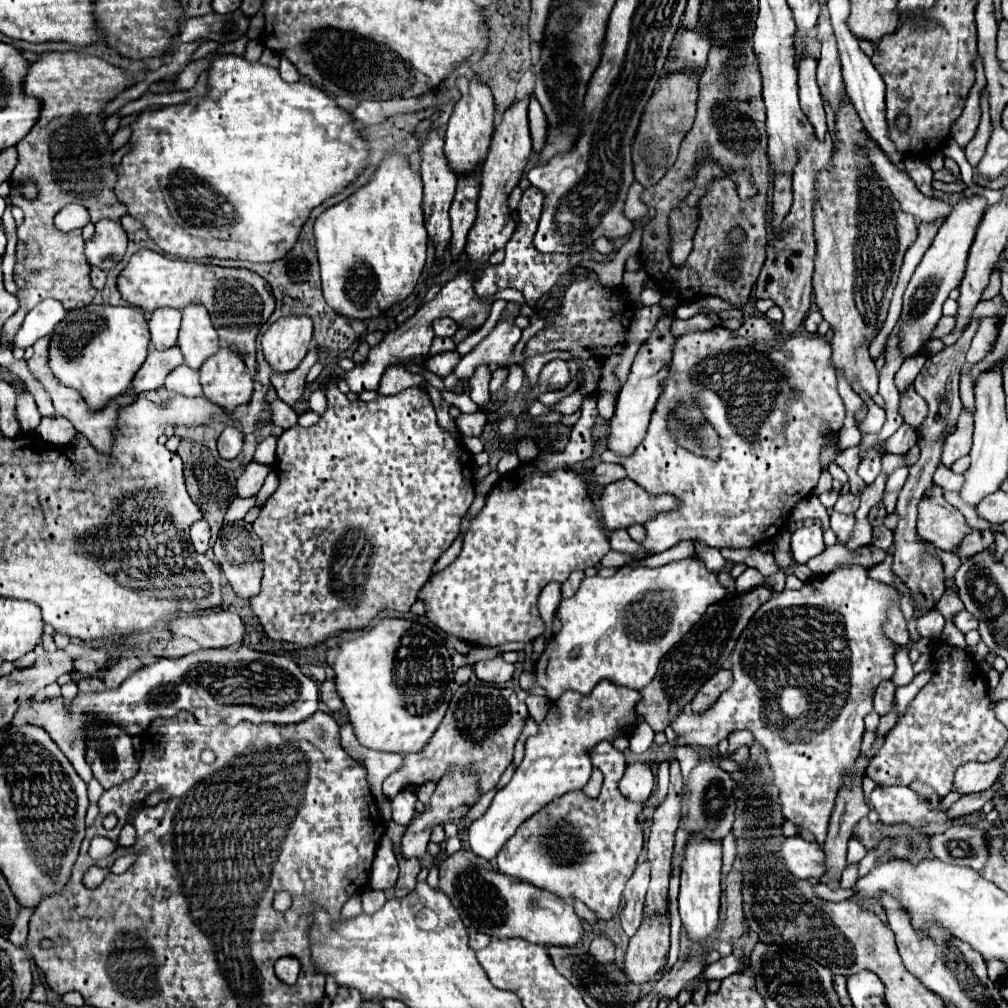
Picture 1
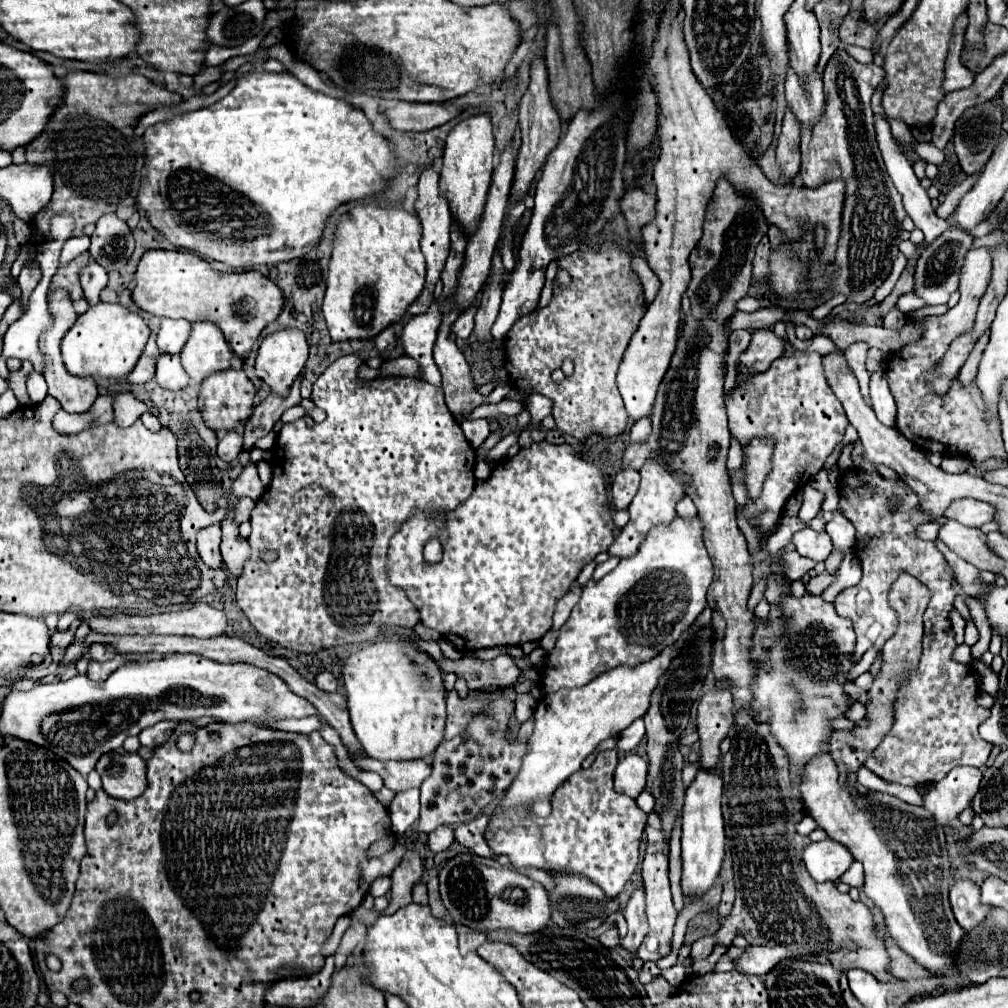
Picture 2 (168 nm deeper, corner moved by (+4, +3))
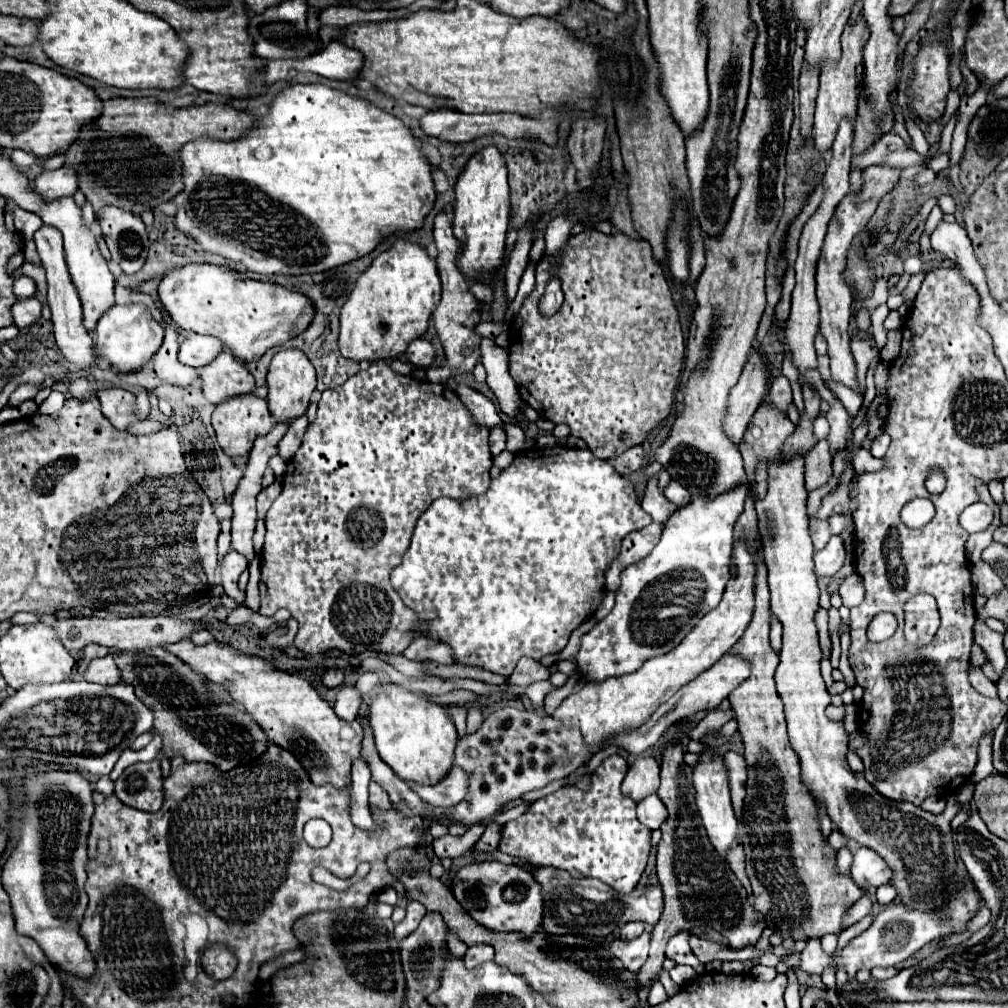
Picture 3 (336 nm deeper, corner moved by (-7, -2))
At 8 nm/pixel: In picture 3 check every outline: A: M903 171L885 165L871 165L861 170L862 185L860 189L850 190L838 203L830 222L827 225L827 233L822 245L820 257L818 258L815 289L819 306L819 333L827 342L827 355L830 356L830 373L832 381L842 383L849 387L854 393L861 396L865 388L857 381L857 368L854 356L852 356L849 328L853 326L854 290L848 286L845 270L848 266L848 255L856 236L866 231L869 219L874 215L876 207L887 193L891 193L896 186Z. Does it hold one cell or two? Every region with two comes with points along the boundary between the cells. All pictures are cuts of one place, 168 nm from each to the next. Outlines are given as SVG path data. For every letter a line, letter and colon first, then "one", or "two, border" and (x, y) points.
A: one

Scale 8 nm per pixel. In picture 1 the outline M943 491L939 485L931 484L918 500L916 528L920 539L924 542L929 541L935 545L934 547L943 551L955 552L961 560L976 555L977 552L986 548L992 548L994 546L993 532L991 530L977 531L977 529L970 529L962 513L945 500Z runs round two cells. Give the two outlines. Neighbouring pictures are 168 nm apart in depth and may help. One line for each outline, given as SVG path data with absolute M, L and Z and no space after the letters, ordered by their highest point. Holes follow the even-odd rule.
M931 484L918 500L917 532L920 539L943 551L955 552L970 527L959 510L945 500L942 487Z
M970 529L970 532L965 533L962 537L962 541L958 548L955 550L955 554L959 559L969 558L972 555L976 555L977 552L981 552L986 548L992 548L994 546L994 536L991 530L980 531L977 529Z

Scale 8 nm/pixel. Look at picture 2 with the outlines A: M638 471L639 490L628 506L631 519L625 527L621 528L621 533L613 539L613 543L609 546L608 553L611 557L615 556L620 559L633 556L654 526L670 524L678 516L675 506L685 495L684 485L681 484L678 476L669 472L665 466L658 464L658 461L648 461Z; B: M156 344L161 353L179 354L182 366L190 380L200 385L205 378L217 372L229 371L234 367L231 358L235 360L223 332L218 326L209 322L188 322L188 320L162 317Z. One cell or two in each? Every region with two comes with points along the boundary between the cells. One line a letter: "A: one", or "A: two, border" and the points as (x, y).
A: one
B: two, border (192, 323), (191, 331), (179, 353)

